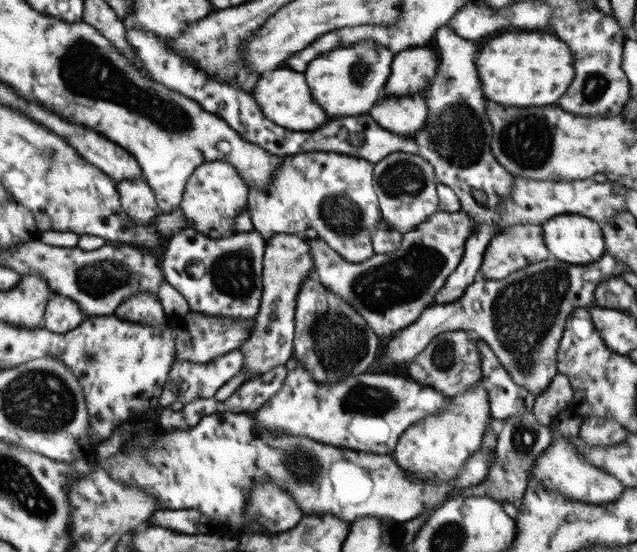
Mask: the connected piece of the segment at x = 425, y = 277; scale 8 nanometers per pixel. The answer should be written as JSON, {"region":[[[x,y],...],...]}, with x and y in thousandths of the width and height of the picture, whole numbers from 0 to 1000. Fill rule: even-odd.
{"region":[[[716,382],[714,386],[683,384],[666,404],[655,408],[647,418],[630,429],[623,451],[614,458],[587,458],[575,473],[567,476],[548,476],[531,458],[526,458],[509,437],[501,431],[482,433],[485,458],[490,466],[491,498],[495,505],[509,516],[510,524],[532,538],[542,551],[554,554],[560,567],[576,583],[576,589],[593,609],[615,607],[628,596],[648,587],[658,569],[681,551],[680,538],[686,533],[700,502],[717,484],[724,473],[728,437],[743,422],[746,399],[736,395],[733,386]]]}

